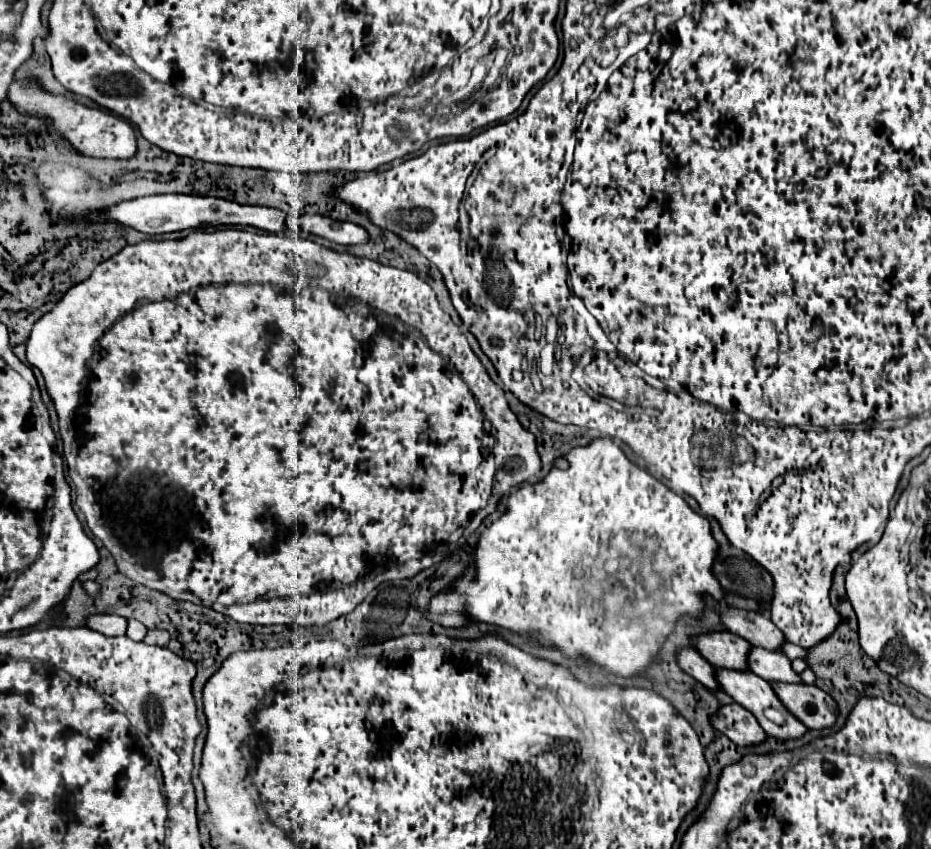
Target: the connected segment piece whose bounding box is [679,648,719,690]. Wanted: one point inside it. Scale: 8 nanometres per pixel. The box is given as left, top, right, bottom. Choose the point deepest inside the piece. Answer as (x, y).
(690, 660)

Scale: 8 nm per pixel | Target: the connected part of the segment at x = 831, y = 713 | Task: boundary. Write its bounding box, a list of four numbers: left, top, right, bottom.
[773,684,837,730]

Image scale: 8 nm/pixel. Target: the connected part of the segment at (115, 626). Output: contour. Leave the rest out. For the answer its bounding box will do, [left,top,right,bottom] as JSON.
[87,616,127,636]

